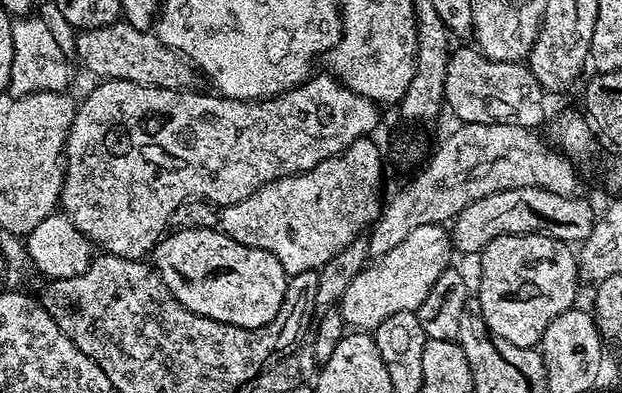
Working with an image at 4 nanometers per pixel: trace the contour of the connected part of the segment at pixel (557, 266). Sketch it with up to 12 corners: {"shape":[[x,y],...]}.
{"shape":[[547,234],[493,238],[476,299],[494,338],[537,347],[580,271]]}

